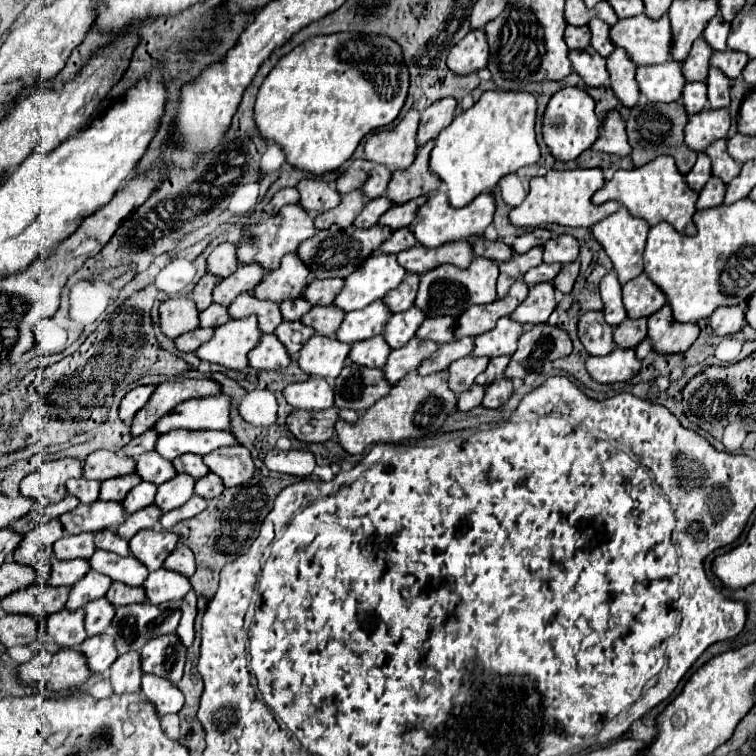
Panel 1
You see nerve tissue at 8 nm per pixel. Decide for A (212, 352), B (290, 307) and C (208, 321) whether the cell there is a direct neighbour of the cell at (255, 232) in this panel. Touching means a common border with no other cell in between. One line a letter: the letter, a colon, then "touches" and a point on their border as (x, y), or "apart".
A: apart
B: apart
C: apart

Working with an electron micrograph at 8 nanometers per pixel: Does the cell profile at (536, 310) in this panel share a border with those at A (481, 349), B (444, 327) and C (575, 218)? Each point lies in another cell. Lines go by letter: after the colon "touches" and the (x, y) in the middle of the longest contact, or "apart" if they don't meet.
A: touches (515, 321)
B: apart
C: apart

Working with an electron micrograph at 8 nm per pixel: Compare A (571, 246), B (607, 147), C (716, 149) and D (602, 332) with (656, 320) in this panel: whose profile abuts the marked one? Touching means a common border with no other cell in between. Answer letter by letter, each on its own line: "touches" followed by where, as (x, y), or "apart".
A: apart
B: apart
C: apart
D: apart

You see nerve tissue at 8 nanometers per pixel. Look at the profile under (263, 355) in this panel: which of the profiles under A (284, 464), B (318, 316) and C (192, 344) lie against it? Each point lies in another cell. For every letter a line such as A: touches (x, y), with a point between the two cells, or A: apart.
A: apart
B: apart
C: apart

